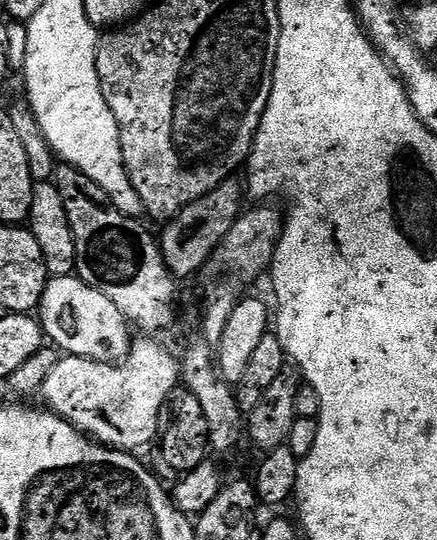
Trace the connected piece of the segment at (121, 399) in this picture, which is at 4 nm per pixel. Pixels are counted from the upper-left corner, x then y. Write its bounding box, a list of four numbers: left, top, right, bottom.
[39,339,181,451]

